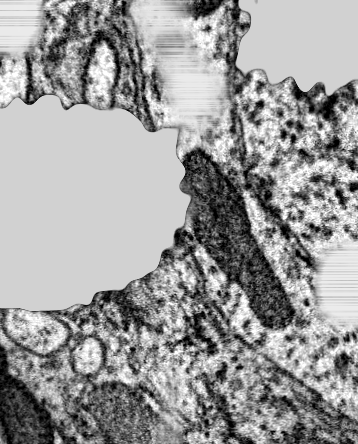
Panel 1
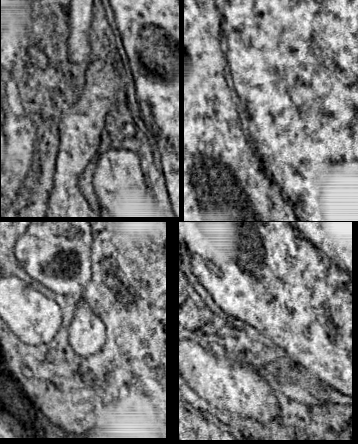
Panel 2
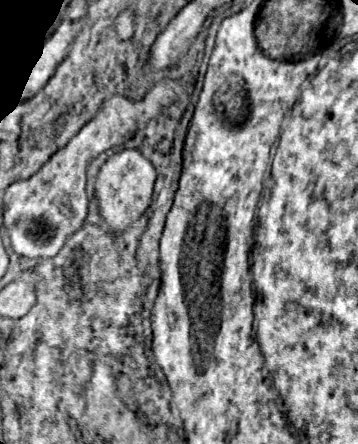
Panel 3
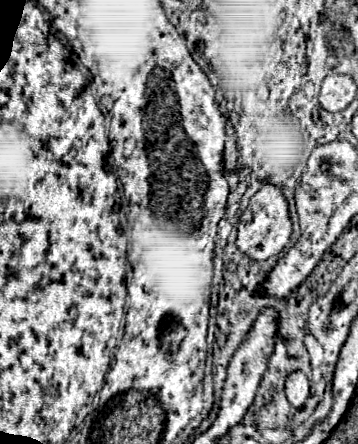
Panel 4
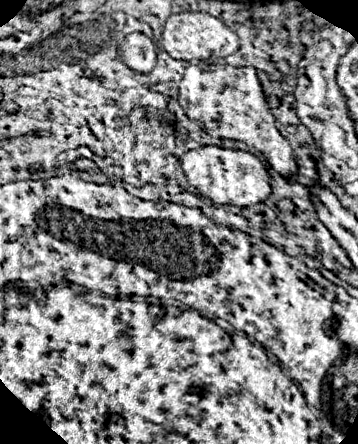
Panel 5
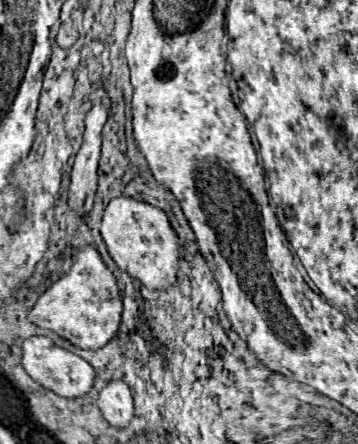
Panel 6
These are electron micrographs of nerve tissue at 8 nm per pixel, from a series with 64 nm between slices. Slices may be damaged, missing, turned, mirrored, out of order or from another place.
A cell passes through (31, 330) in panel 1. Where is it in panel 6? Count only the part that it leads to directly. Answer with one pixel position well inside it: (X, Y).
(58, 371)

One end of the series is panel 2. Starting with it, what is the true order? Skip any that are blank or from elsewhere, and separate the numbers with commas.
2, 3, 4, 5, 1, 6

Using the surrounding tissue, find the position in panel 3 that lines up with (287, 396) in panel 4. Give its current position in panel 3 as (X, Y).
(137, 18)

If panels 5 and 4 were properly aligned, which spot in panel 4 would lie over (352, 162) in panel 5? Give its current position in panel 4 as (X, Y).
(326, 333)

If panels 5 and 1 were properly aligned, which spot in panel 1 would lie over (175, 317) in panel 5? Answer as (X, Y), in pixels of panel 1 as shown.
(261, 170)

